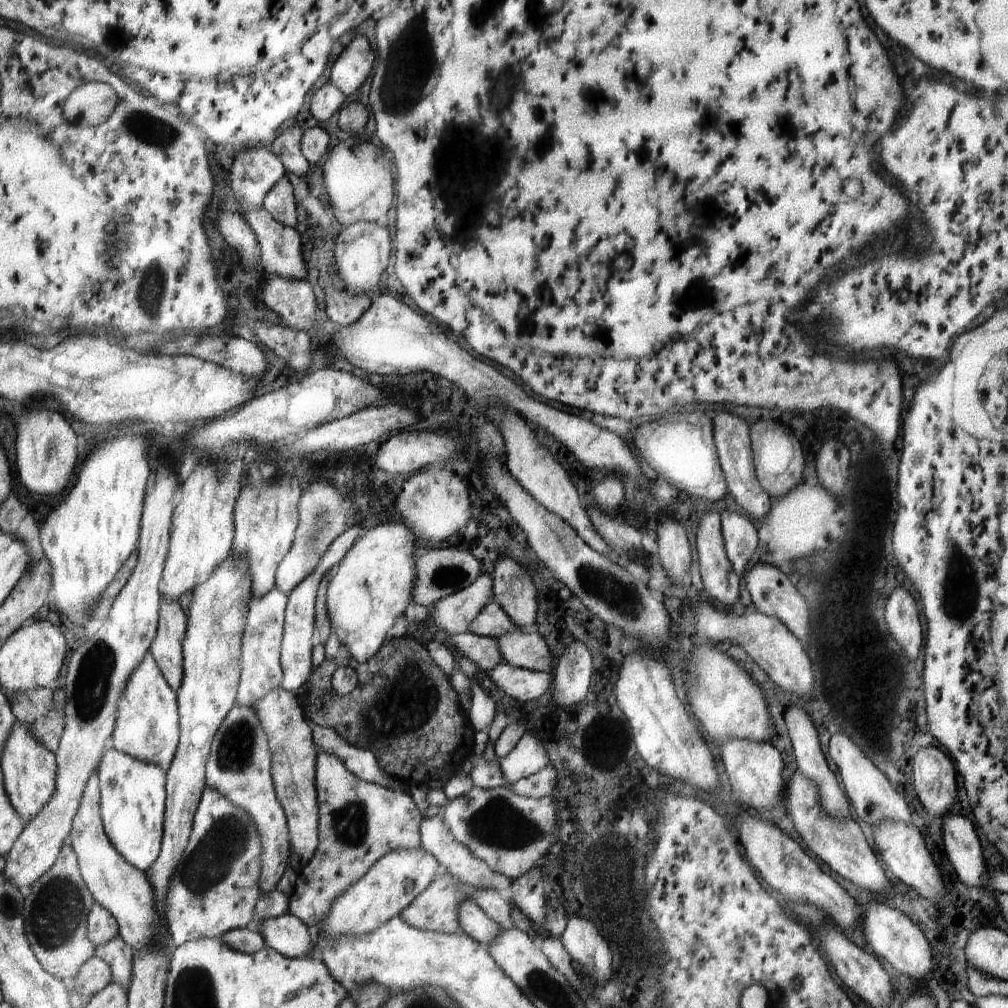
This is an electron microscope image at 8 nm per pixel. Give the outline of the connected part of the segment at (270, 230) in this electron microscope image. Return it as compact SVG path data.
M246 205L243 215L259 242L264 273L278 273L285 279L306 278L298 232L276 222L262 206L253 209L252 205Z

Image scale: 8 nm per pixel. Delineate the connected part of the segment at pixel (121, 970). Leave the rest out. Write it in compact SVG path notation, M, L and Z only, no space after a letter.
M120 936L110 941L107 945L100 945L97 948L96 956L103 958L111 964L114 982L125 986L127 990L132 986L135 977L135 948Z

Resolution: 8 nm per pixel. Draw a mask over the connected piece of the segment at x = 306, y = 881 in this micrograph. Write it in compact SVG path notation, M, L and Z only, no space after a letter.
M318 751L318 768L315 770L315 786L319 801L319 848L312 860L297 874L294 890L289 896L289 912L299 918L311 931L315 930L330 914L332 905L370 867L385 854L397 848L415 849L422 845L421 826L423 814L418 810L410 792L387 789L379 784L356 778L333 754Z

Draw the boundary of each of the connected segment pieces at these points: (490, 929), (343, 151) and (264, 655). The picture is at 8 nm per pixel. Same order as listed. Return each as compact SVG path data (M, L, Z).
M467 898L458 909L460 926L468 936L486 946L495 942L501 934L501 927L492 920L473 900Z
M356 136L338 142L330 150L324 166L324 184L334 206L334 214L342 226L348 226L356 220L378 220L386 216L388 208L392 206L394 178L390 160L382 148Z
M274 588L264 596L253 597L247 612L244 629L243 677L239 688L240 706L253 705L256 699L268 694L272 687L280 687L283 679L281 669L281 642L285 625L287 594Z

